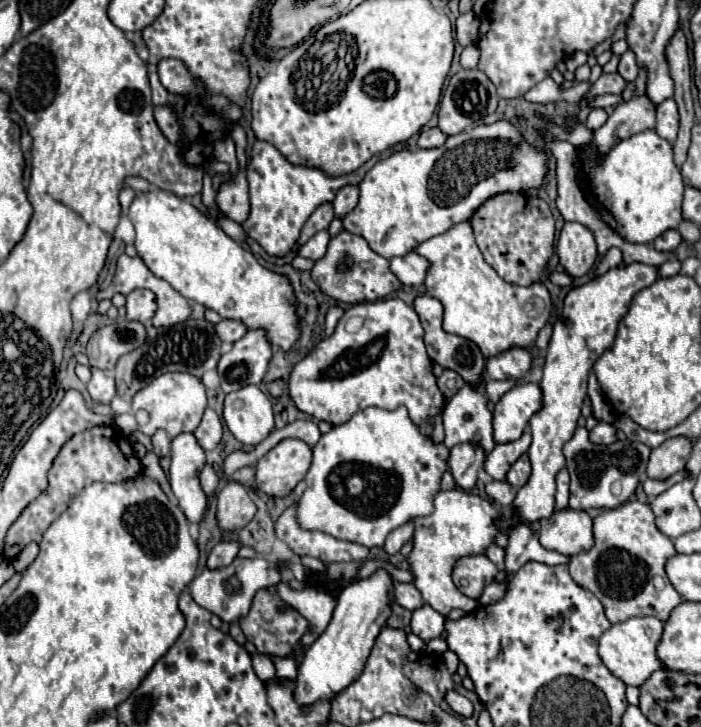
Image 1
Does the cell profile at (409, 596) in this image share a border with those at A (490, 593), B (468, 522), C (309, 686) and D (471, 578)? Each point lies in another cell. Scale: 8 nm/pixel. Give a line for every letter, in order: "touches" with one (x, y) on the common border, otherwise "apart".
A: apart
B: touches (418, 591)
C: touches (392, 592)
D: apart

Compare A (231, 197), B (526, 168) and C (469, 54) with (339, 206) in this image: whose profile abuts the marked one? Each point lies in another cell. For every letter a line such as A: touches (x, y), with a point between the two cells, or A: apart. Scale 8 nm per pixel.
A: apart
B: touches (355, 205)
C: apart

